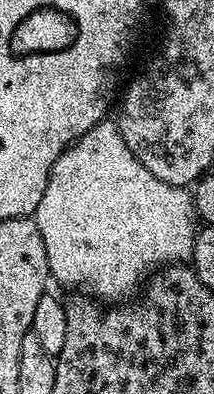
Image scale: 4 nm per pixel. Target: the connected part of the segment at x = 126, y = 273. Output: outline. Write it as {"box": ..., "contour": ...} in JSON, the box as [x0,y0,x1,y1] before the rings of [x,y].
{"box":[35,120,195,304],"contour":[[[113,120],[95,124],[55,160],[43,200],[39,200],[35,211],[35,221],[47,248],[52,281],[82,286],[86,295],[105,304],[132,299],[150,275],[163,266],[184,263],[193,253],[195,214],[190,191],[151,176],[139,164],[135,152],[127,148],[127,140],[123,140]]]}

